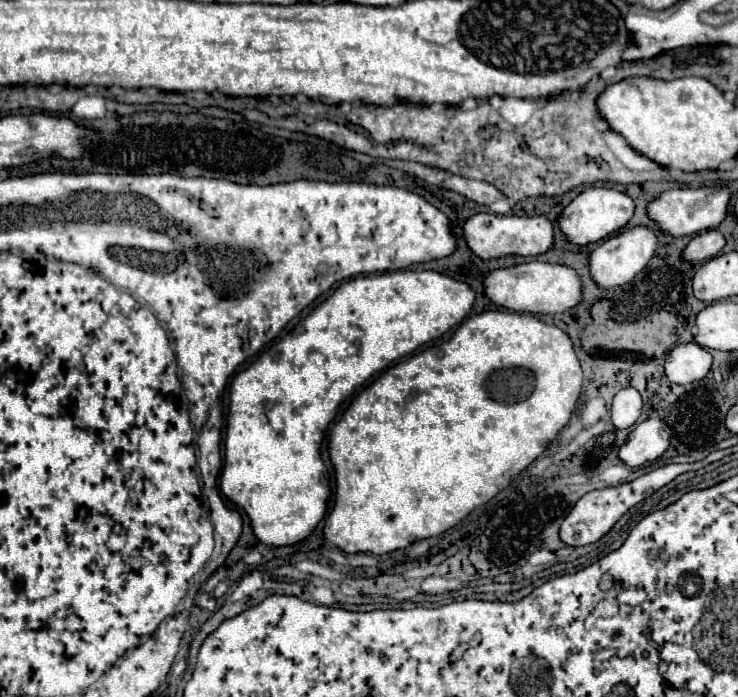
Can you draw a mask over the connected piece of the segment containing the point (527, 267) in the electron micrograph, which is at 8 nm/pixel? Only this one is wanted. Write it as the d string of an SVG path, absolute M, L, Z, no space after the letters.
M541 260L525 262L513 268L499 268L487 274L485 294L495 304L527 314L557 314L575 308L581 302L583 286L579 274L565 264L547 264Z

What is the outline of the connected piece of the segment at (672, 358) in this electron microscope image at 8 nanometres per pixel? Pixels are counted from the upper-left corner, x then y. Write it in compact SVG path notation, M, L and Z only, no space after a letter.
M695 342L679 344L665 356L665 374L675 384L691 384L703 380L711 370L713 356L709 348Z

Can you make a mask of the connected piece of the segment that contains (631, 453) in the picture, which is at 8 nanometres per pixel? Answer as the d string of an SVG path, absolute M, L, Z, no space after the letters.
M647 418L641 422L627 438L627 442L619 448L619 458L631 466L639 468L645 462L653 462L671 444L671 428L657 418Z

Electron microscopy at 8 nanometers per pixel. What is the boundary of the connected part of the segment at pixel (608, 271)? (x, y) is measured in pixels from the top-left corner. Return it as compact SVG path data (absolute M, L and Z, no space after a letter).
M635 226L631 230L625 230L623 234L611 236L599 248L595 248L591 254L589 268L591 268L593 278L601 286L605 286L605 288L623 286L623 284L631 282L647 266L647 260L651 260L655 250L657 250L657 234L647 226Z

